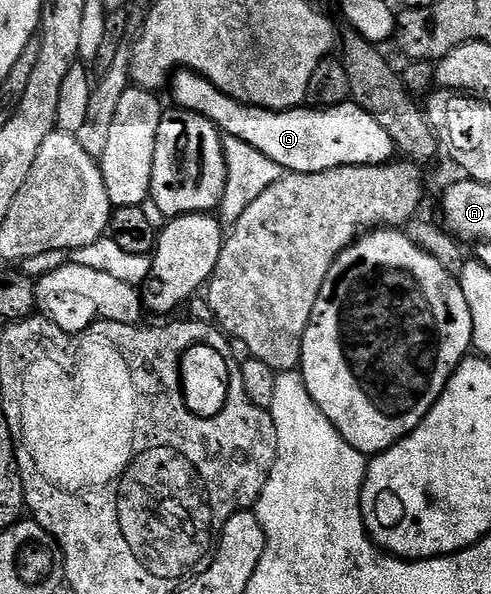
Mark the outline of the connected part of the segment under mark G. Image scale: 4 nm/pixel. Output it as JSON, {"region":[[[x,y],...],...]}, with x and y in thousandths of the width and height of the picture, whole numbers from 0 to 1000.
{"region":[[[356,120],[342,141],[342,157],[373,189],[397,189],[432,205],[454,231],[489,232],[505,239],[513,253],[530,253],[538,266],[554,266],[562,279],[585,291],[644,293],[678,283],[709,279],[766,279],[804,268],[807,251],[790,219],[749,192],[731,175],[707,172],[682,182],[609,178],[580,189],[556,189],[552,182],[523,182],[464,165],[432,138],[395,121]]]}

